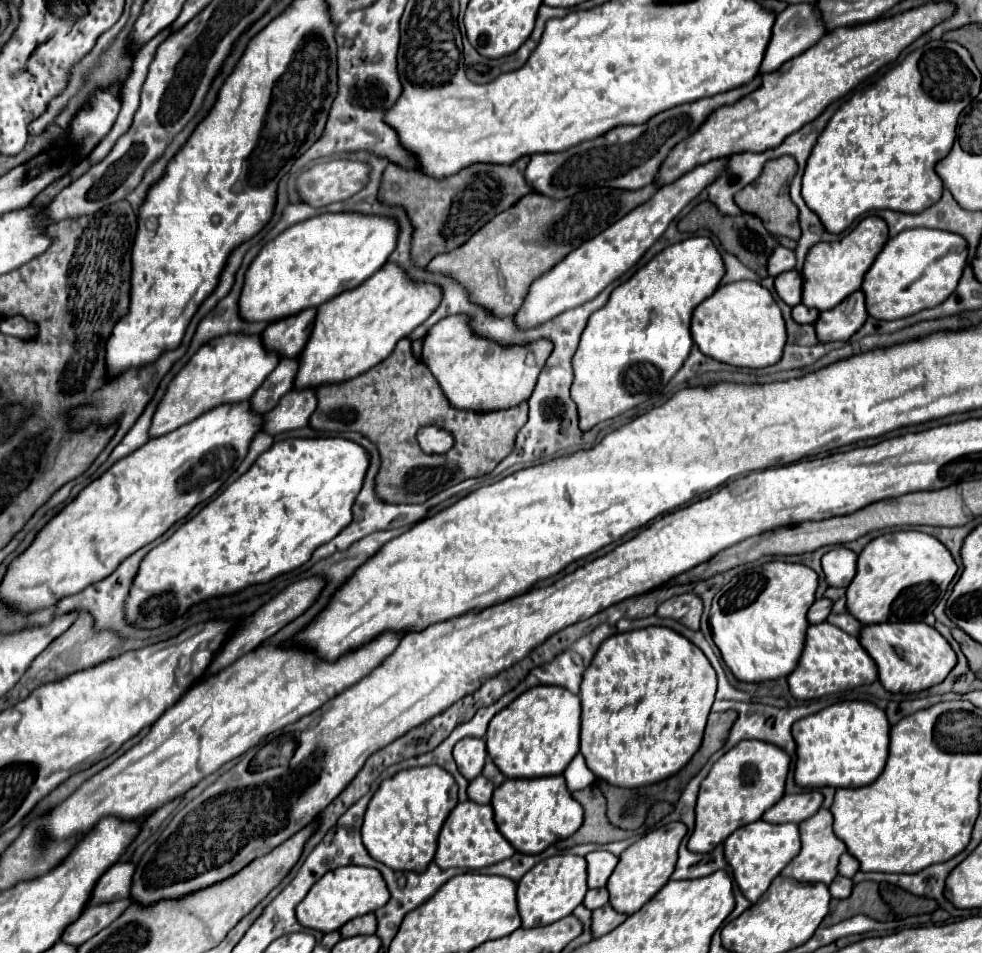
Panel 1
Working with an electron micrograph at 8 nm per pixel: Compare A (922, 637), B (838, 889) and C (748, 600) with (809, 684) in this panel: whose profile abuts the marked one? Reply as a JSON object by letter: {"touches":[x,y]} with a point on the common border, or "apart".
{"A":{"touches":[870,656]},"B":"apart","C":{"touches":[801,651]}}

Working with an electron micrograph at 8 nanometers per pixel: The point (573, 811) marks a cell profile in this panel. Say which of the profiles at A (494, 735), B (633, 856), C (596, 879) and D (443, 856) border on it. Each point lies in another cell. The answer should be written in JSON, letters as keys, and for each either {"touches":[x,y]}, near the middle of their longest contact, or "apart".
{"A":{"touches":[534,777]},"B":"apart","C":"apart","D":{"touches":[499,829]}}

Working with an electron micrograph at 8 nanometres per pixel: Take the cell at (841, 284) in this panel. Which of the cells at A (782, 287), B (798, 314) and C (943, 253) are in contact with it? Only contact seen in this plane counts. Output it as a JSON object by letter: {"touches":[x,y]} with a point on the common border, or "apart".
{"A":{"touches":[801,287]},"B":{"touches":[810,307]},"C":{"touches":[872,262]}}

